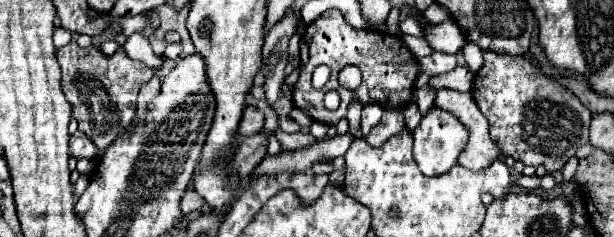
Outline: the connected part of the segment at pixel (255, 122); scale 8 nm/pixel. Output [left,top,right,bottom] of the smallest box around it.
[239,106,265,136]

